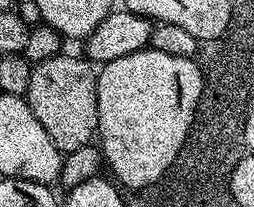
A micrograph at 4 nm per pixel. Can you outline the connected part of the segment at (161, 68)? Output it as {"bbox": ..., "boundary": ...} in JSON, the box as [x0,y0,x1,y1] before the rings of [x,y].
{"bbox":[97,47,205,190],"boundary":[[[149,47],[130,55],[122,55],[122,59],[105,61],[97,72],[98,145],[104,154],[107,172],[112,172],[111,176],[125,190],[144,189],[147,185],[160,181],[174,163],[191,130],[200,97],[203,95],[205,70],[200,65],[196,66],[196,63],[191,57],[166,55],[166,51]]]}

